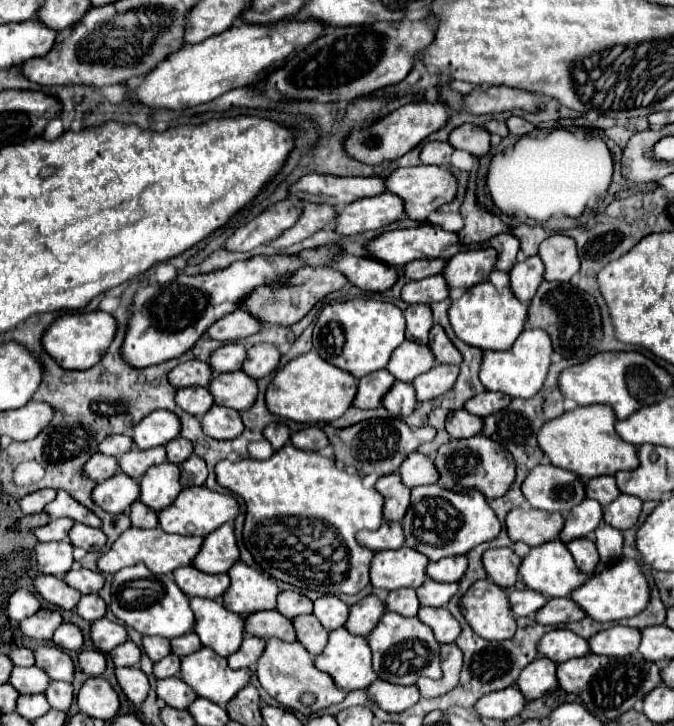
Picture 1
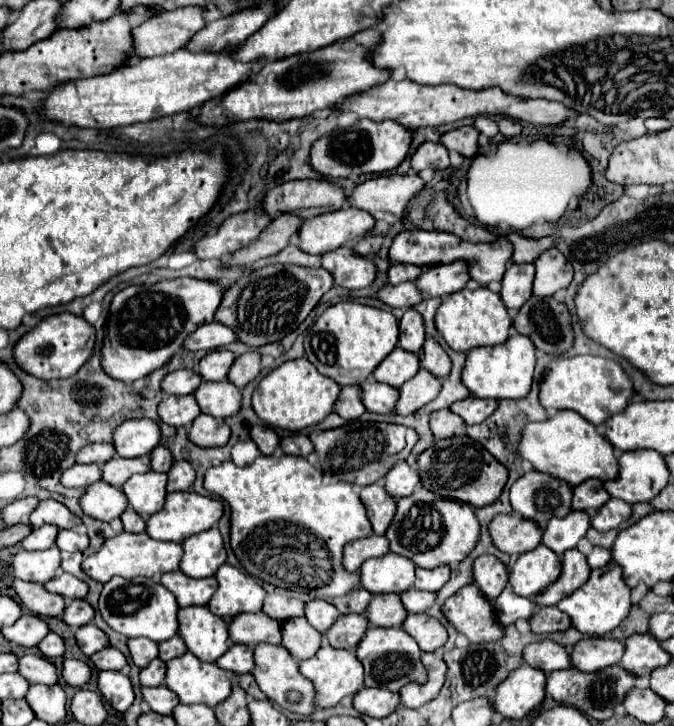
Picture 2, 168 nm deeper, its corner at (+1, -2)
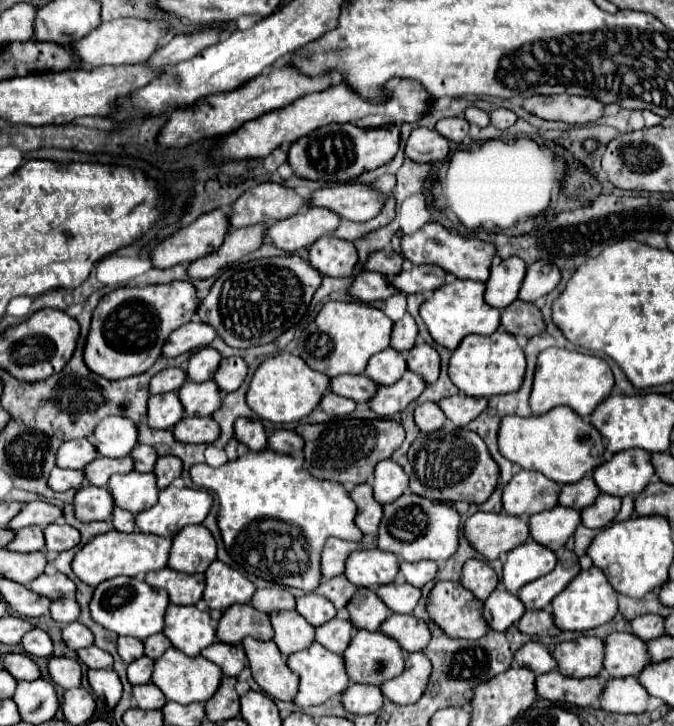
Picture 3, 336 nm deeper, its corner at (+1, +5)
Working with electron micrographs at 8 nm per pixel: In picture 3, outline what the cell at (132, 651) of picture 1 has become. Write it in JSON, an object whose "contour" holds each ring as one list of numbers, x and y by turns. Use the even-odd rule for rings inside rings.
{"contour":[[95,645,85,647,85,649,79,649,77,651,77,657,89,669,109,669,109,667,113,667,113,657,107,651,101,651]]}

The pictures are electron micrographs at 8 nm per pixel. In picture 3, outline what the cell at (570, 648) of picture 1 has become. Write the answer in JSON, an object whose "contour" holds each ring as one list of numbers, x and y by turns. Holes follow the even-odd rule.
{"contour":[[527,641,517,653,515,653,515,663,519,667,531,669,535,675,549,673,555,669,553,657,549,657,549,649,541,641]]}

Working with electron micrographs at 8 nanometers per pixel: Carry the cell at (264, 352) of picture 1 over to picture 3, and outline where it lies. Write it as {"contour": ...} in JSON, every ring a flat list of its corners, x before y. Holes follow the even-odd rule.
{"contour":[[229,357,223,359,217,373,213,375,213,381,217,383,217,387,223,393,231,393,235,389,239,389,239,385,243,383,243,379,247,377,247,365,241,357]]}

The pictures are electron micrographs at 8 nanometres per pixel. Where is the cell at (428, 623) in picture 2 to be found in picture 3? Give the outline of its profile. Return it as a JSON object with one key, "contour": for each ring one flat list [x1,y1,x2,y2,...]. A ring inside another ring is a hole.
{"contour":[[393,615,381,623,381,631,395,639,403,651,415,653,423,651,429,643,429,627,425,621,415,619,413,615]]}

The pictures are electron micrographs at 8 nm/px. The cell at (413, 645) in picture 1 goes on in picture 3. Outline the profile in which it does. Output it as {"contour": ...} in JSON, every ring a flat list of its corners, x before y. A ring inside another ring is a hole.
{"contour":[[357,631,357,635,351,639,349,647,343,651,343,661,345,661,345,673,349,677,349,683,371,683,371,685,381,685,383,681,397,677,405,667,403,659,407,653,401,653,401,647,397,641,385,637,381,631]]}

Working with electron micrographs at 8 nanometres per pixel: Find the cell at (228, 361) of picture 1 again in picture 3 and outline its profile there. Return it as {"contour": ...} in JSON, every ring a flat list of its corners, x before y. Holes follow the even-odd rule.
{"contour":[[203,347,201,351,193,353,187,361,187,377,195,383,209,381,221,363,221,353,213,347]]}

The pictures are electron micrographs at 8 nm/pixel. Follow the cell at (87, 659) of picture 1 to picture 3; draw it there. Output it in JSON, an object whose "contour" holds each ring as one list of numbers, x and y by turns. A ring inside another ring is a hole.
{"contour":[[51,657,49,659,49,675,51,675,51,681,63,689,81,685,81,667,75,659]]}

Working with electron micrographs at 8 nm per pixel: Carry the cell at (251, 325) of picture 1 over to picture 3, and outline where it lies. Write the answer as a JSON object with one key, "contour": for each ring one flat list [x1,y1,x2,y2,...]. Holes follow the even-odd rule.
{"contour":[[189,321,169,335,169,339,165,341,165,345,161,349,161,355,177,357,181,353,199,349,199,347,207,347,215,337,217,337,217,333,213,333,213,329,209,329,209,325,205,325,201,321]]}

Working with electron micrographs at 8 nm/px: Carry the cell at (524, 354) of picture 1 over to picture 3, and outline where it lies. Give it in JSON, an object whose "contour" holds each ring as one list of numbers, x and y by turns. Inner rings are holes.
{"contour":[[497,329,493,335,467,335,449,359,449,379,469,397,493,397,513,393,525,375,525,355,511,333]]}

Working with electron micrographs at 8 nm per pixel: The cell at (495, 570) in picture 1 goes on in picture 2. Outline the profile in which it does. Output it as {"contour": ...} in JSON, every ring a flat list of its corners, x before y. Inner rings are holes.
{"contour":[[483,554,475,560,473,574,475,574,477,586,489,600,495,600,509,582,507,566,497,556,491,556,491,554]]}

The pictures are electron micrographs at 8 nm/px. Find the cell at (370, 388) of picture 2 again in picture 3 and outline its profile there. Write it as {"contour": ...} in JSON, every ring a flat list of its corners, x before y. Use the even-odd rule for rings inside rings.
{"contour":[[337,375,331,379,329,389,341,397,349,397,355,403,367,403,377,391,377,385,365,375]]}

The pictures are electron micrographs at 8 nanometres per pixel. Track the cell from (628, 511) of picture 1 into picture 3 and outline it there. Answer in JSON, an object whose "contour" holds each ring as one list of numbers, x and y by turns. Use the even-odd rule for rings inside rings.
{"contour":[[601,493,593,505,585,507,581,511,581,523,589,529,601,529,605,525,609,525,617,511,621,507,621,499,619,497,613,497,613,495,605,495]]}

